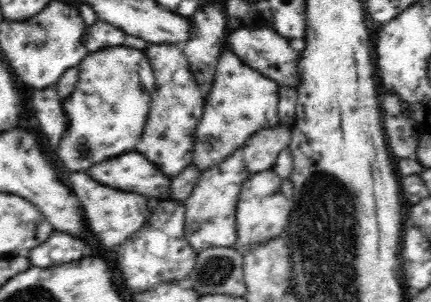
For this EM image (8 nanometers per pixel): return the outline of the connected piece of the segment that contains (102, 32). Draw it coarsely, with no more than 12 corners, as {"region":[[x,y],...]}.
{"region":[[100,20],[86,26],[88,54],[120,45],[144,51],[144,39]]}

